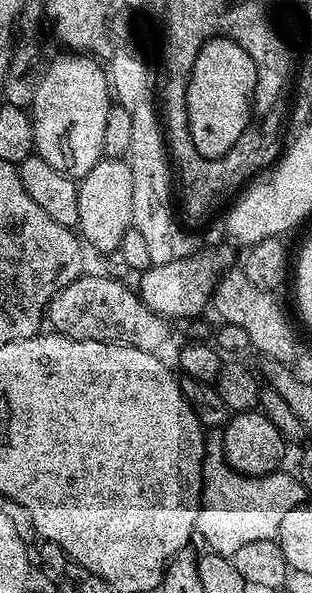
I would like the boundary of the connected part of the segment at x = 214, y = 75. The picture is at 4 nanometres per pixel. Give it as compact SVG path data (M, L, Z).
M227 36L207 40L190 65L186 96L186 121L192 142L210 160L228 154L240 134L252 123L252 101L256 86L254 57Z

